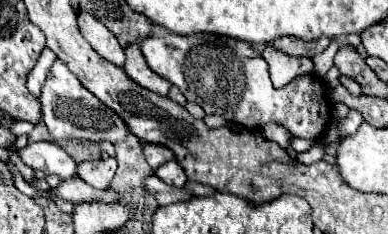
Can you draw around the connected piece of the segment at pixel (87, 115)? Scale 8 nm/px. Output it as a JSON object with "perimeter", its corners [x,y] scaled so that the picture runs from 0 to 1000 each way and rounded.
{"perimeter":[[[147,261],[111,363],[106,389],[106,449],[111,449],[111,526],[126,551],[126,577],[147,603],[157,594],[235,594],[235,603],[281,603],[281,611],[307,611],[322,603],[338,568],[322,517],[281,466],[271,440],[260,440],[240,397],[229,397],[178,295]]]}

